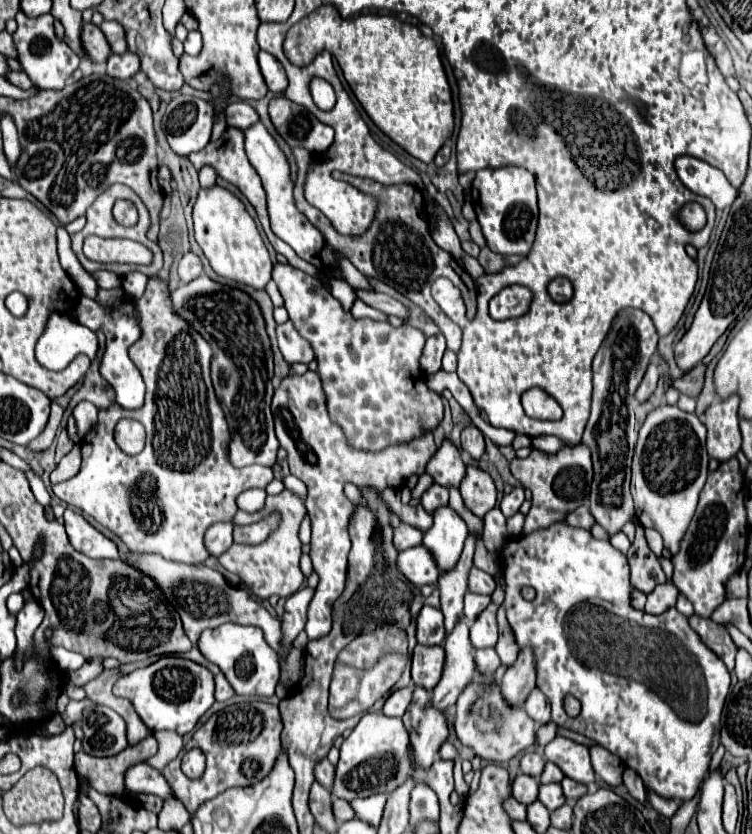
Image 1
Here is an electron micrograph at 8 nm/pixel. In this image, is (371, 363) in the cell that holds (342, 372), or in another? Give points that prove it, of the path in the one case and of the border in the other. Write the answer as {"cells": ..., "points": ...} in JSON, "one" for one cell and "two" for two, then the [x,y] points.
{"cells":"one","points":[[356,371]]}

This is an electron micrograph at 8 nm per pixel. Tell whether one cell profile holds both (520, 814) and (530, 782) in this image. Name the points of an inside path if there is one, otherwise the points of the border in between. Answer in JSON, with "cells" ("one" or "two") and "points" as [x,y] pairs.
{"cells":"two","points":[[511,796],[514,797],[516,801],[519,801],[520,803],[523,803],[527,806]]}

